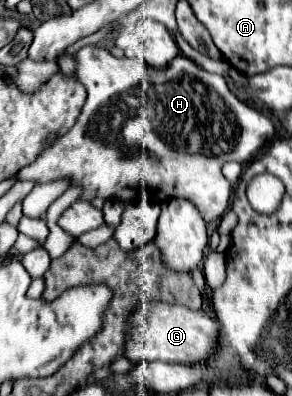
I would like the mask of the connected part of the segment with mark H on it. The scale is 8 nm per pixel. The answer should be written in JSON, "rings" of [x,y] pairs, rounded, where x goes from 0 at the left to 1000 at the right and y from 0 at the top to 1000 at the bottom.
{"rings":[[[295,114],[281,119],[274,129],[253,134],[253,154],[260,154],[260,199],[288,215],[301,245],[295,245],[295,260],[253,311],[253,326],[240,326],[226,341],[212,341],[171,376],[158,376],[116,412],[89,417],[82,427],[68,427],[55,442],[75,447],[75,452],[110,452],[123,467],[137,462],[164,462],[164,457],[212,457],[212,452],[233,452],[240,457],[240,472],[274,472],[281,477],[281,492],[274,492],[274,508],[295,508],[295,513],[315,513],[329,497],[370,508],[370,503],[411,503],[411,482],[418,477],[459,477],[466,467],[479,462],[507,462],[527,487],[534,487],[534,503],[541,508],[575,508],[589,497],[616,497],[616,503],[637,503],[651,508],[685,548],[705,558],[705,563],[726,563],[726,558],[747,558],[760,548],[760,538],[774,533],[781,523],[781,508],[788,508],[788,487],[795,487],[795,472],[788,462],[767,452],[760,442],[760,417],[781,412],[781,407],[808,407],[808,412],[849,412],[863,402],[863,391],[938,341],[938,311],[897,290],[890,280],[863,275],[856,260],[815,250],[815,240],[801,240],[788,225],[781,225],[781,210],[760,189],[726,189],[712,179],[699,179],[692,169],[651,159],[644,149],[616,149],[616,164],[610,149],[575,164],[568,174],[514,174],[507,164],[486,164],[486,154],[452,154],[452,149],[397,149],[384,144],[356,119],[342,114]]]}

